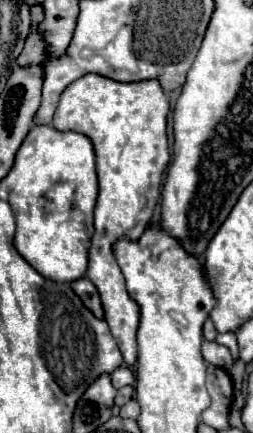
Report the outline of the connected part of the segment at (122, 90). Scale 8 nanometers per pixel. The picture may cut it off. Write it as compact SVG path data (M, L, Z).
M87 74L65 88L53 116L53 126L57 130L85 134L95 148L99 198L95 206L95 234L89 250L87 278L101 294L111 336L129 366L137 362L139 304L127 294L123 272L113 256L113 244L117 240L139 240L153 218L161 194L161 176L169 164L167 114L169 102L157 80L121 84L97 74Z

